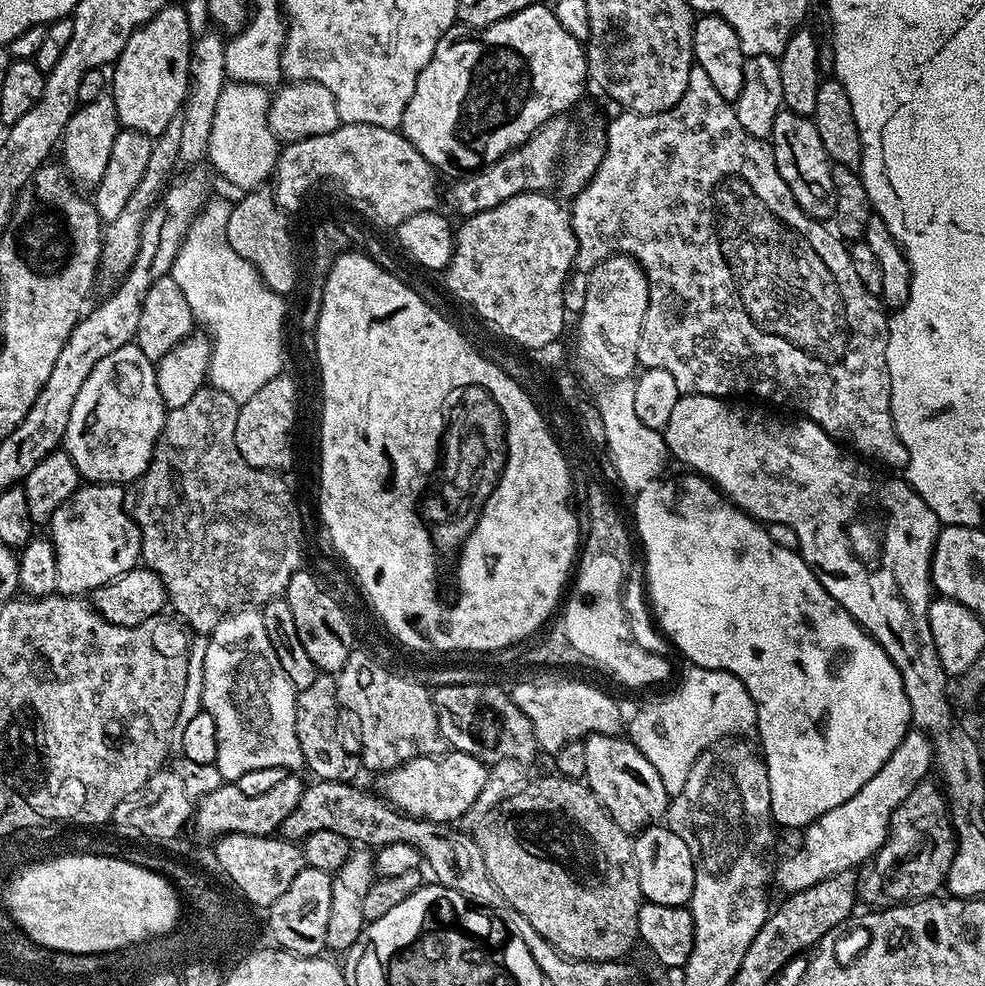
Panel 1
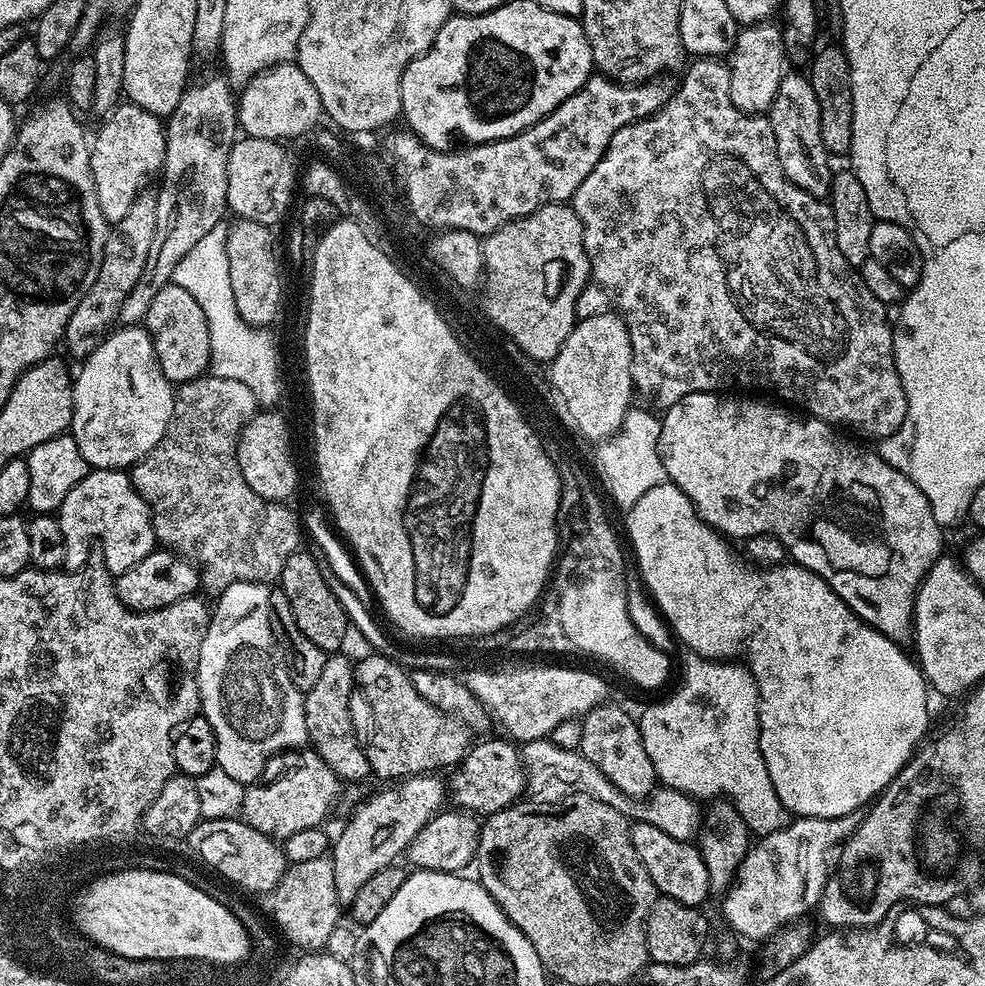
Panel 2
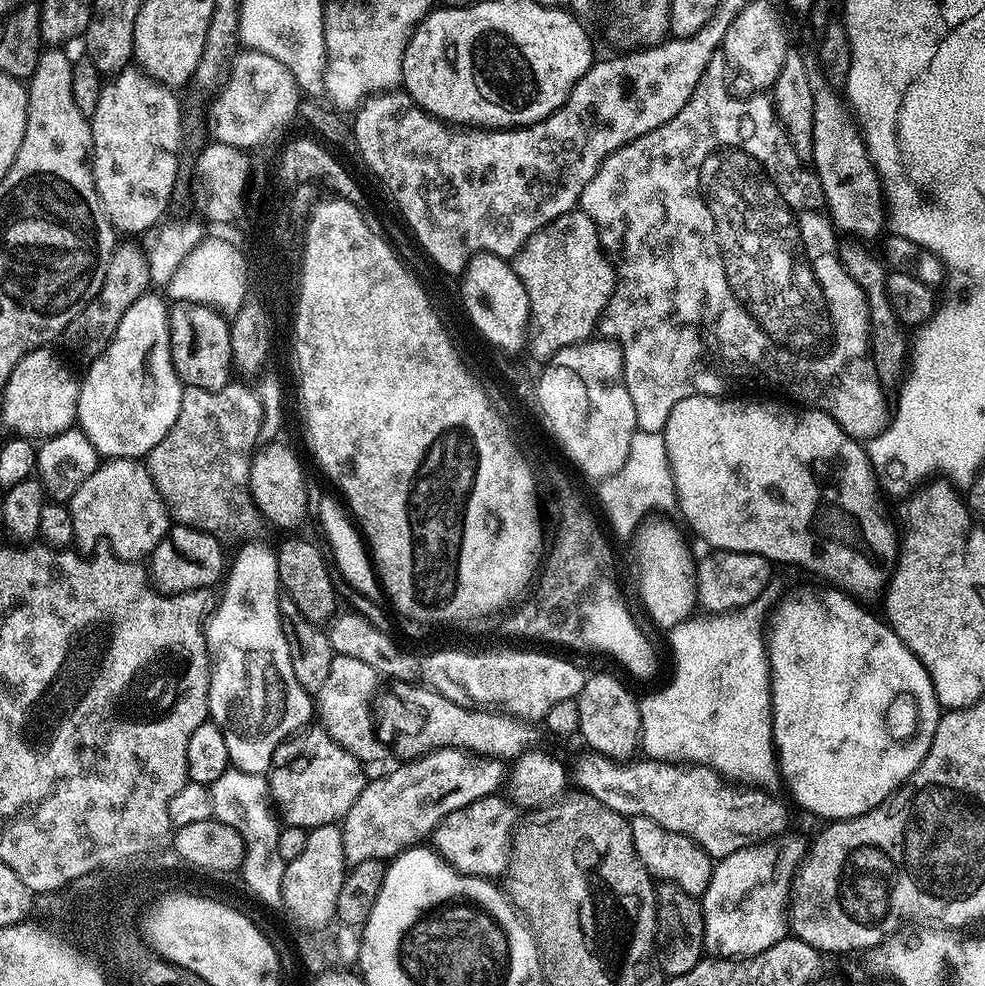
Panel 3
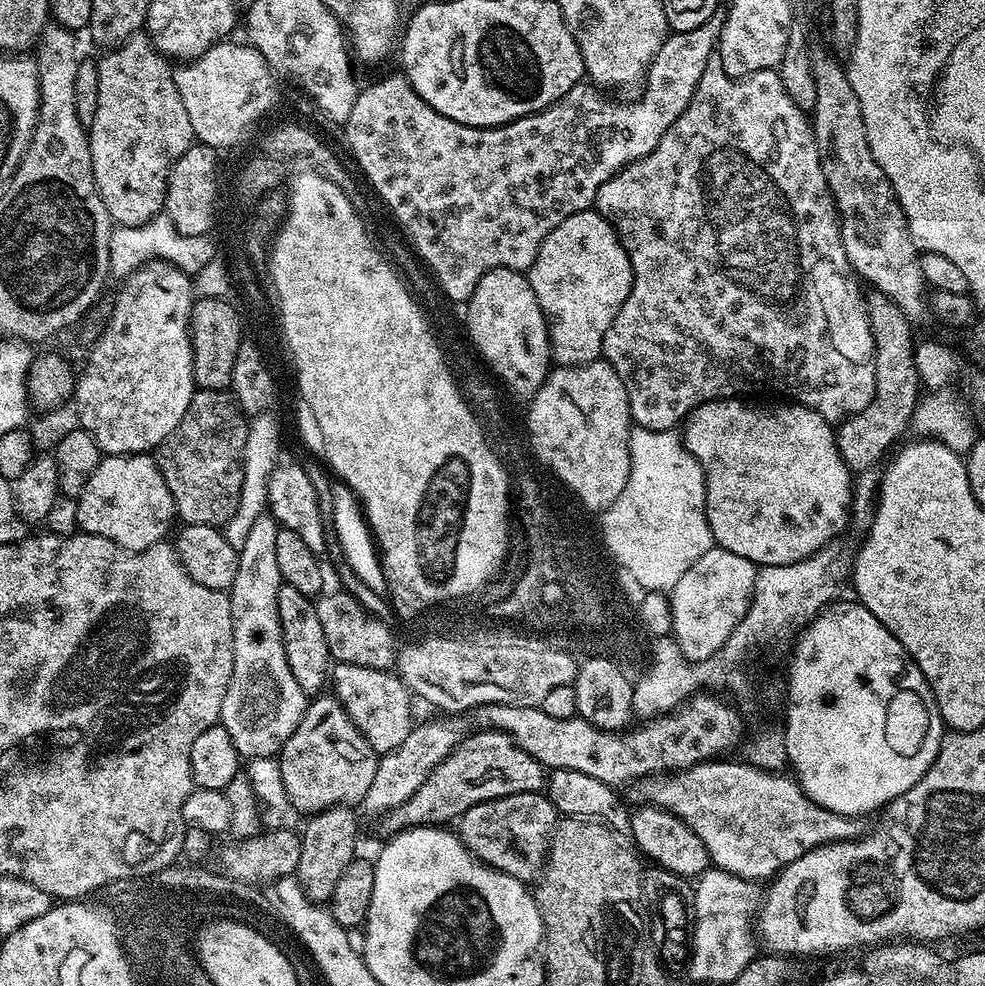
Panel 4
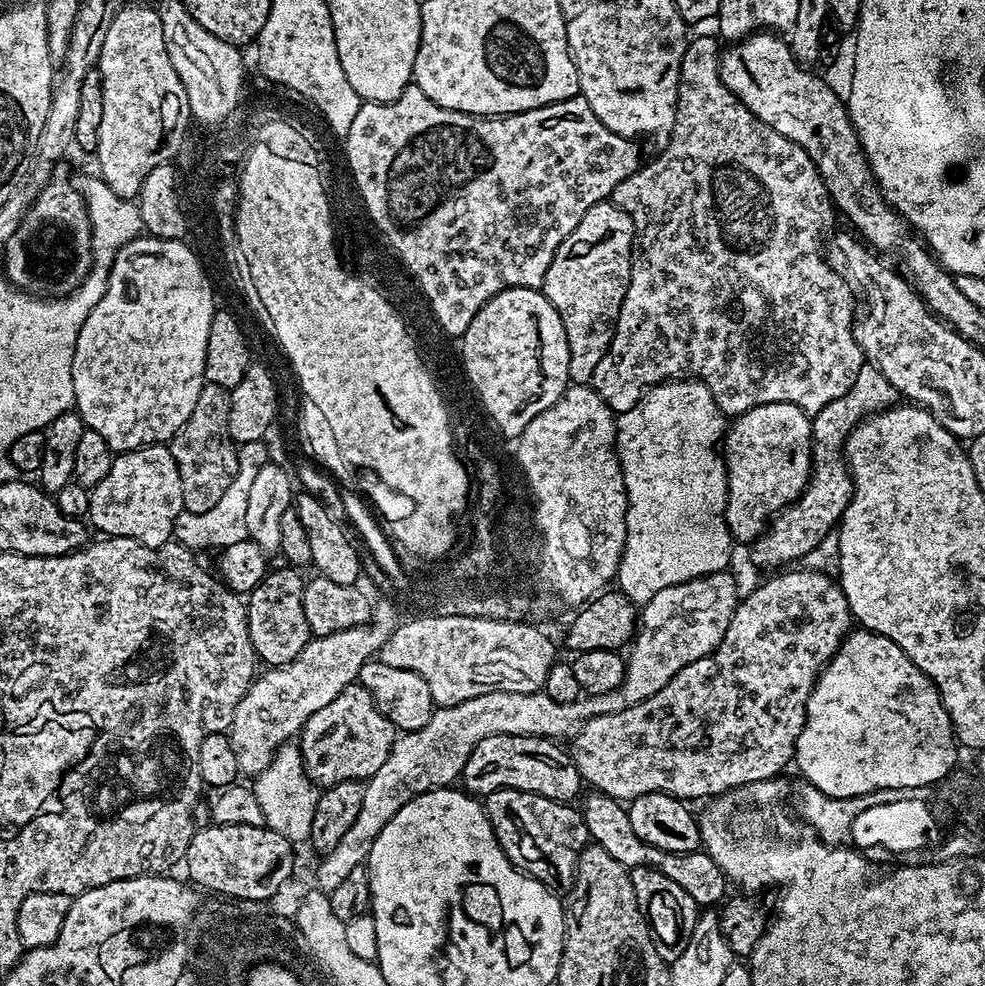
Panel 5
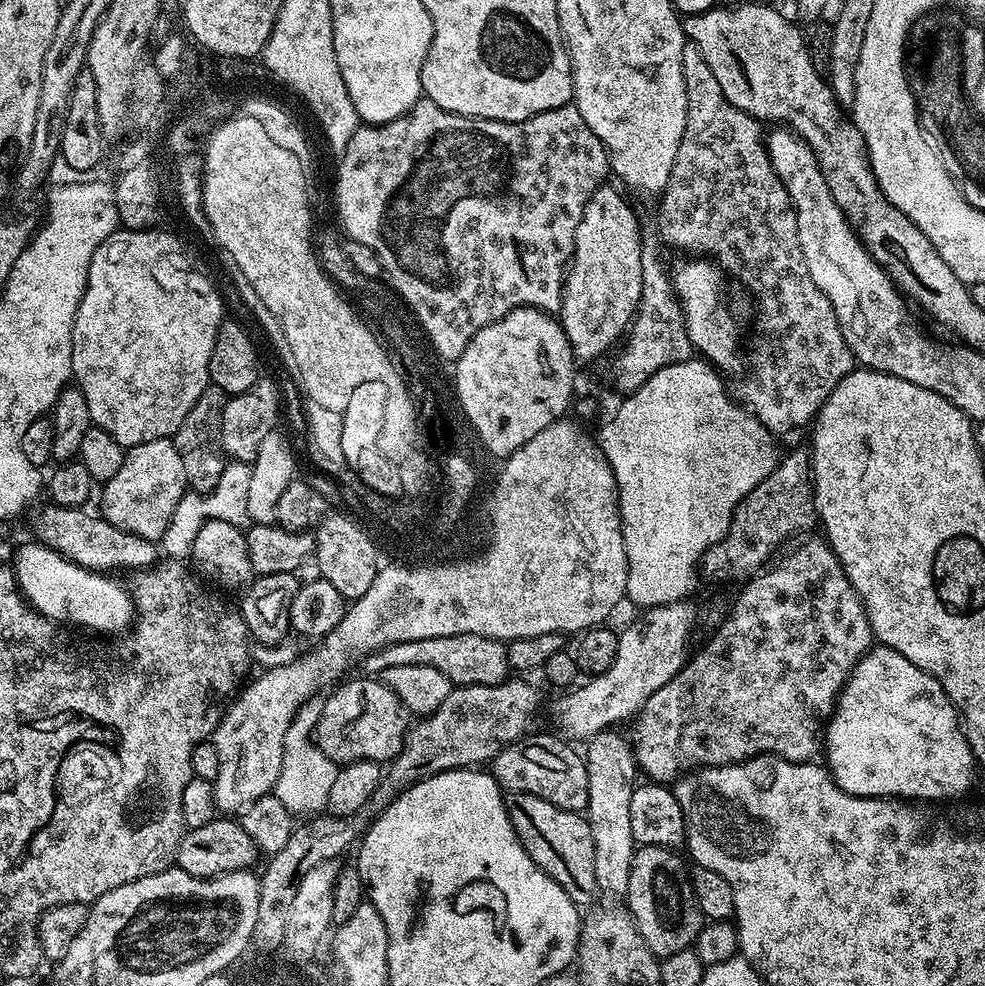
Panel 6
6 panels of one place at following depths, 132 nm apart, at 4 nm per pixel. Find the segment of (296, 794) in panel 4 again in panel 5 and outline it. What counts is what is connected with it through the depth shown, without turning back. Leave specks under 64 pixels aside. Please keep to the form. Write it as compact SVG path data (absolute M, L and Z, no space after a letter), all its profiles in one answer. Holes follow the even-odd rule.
M358 682L349 684L334 702L310 714L301 728L298 745L304 773L321 789L347 780L367 781L386 762L397 735L398 729L378 711L371 694Z

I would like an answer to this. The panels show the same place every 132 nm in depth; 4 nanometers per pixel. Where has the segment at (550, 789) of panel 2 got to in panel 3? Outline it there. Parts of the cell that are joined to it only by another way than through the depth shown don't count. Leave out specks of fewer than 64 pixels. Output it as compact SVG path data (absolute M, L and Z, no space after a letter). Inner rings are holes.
M591 750L585 753L583 791L598 798L602 806L610 806L610 810L618 814L629 818L633 816L651 818L654 822L658 822L658 826L666 826L666 830L686 834L686 838L698 842L698 846L706 849L708 855L713 858L729 856L743 848L762 844L766 840L779 837L787 829L786 810L774 800L776 798L771 793L761 792L758 788L737 786L725 780L712 768L703 768L700 765L685 766L647 758L636 758L624 763L599 756Z

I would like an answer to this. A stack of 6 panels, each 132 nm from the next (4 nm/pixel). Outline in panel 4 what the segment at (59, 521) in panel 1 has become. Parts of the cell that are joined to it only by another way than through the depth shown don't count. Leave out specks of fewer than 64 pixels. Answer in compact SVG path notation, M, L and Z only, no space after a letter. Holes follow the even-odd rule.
M152 454L105 455L94 474L90 474L90 482L86 482L76 505L79 531L110 538L110 542L122 546L127 552L141 552L161 543L167 537L164 535L172 520L177 519L174 498Z

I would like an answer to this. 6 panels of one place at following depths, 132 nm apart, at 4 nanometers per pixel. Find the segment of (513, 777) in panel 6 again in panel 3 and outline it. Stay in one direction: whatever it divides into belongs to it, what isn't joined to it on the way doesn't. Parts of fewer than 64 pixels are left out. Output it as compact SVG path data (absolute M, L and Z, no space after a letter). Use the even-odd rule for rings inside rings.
M438 748L435 752L401 763L399 766L401 768L396 768L393 772L378 777L377 780L369 779L365 783L362 794L358 794L354 806L350 806L350 810L344 816L340 833L344 858L349 865L371 860L391 861L407 848L427 841L433 830L442 822L442 818L446 818L446 814L478 798L493 795L499 789L496 787L499 784L501 787L506 778L505 761L499 758L477 756L464 752L460 748Z

